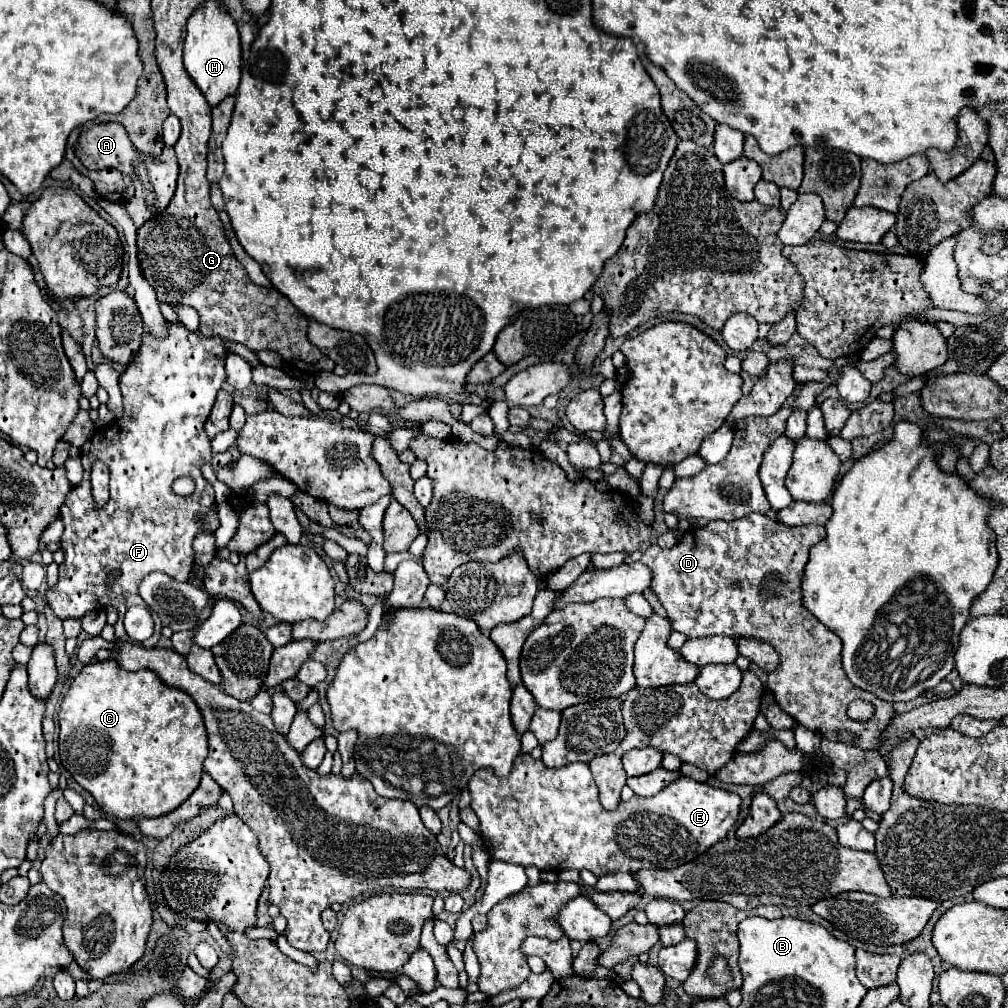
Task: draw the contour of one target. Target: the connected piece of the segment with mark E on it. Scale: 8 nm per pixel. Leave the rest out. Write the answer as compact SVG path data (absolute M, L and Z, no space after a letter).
M520 754L514 762L514 768L512 768L512 774L506 776L506 778L500 778L496 774L492 774L490 768L482 768L482 770L476 770L476 774L470 778L470 784L468 784L468 792L470 792L470 808L476 812L478 820L480 820L480 832L482 832L482 840L484 840L484 846L488 850L488 854L494 858L494 860L504 860L504 862L512 862L512 864L518 864L518 866L536 866L540 870L566 870L566 868L572 868L572 870L590 870L594 872L596 876L604 876L604 874L610 874L610 872L636 872L636 870L642 870L642 868L674 868L674 866L682 866L690 860L694 860L696 856L700 856L702 852L706 852L710 846L726 840L728 832L732 830L732 826L736 824L738 820L738 814L740 814L740 804L742 804L742 798L734 792L728 792L724 788L714 788L706 782L696 782L692 778L678 778L676 782L672 782L670 786L666 786L664 790L660 790L656 796L650 796L650 798L642 798L642 796L632 796L628 802L622 802L622 812L606 812L602 808L602 804L598 802L598 790L596 790L596 784L594 784L594 778L592 778L592 772L588 768L588 764L568 764L568 766L562 766L558 770L550 770L546 768L540 760L532 760L530 754Z

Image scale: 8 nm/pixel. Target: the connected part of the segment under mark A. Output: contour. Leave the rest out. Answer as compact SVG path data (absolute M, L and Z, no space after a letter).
M106 122L106 124L92 126L88 132L80 136L76 144L76 156L88 170L100 170L104 166L110 166L132 178L136 194L126 202L126 210L138 228L146 224L148 218L154 218L156 214L166 210L166 206L172 202L176 190L176 178L178 178L178 162L176 162L174 148L166 146L160 156L142 154L134 148L122 124Z

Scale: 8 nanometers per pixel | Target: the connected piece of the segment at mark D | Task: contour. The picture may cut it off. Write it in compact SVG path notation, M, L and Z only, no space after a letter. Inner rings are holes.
M750 514L734 522L716 520L704 528L692 528L672 550L662 550L658 544L652 544L642 554L642 562L652 570L650 590L656 594L658 602L668 612L672 630L684 632L688 638L722 634L730 638L752 636L770 642L780 656L778 670L768 676L768 690L772 690L778 706L798 724L822 734L822 738L840 742L838 734L850 732L854 734L852 746L860 750L872 750L874 746L878 746L878 734L894 716L894 704L856 688L848 680L842 668L842 640L834 636L832 630L826 630L826 626L822 626L822 622L818 622L818 618L814 618L814 614L808 614L806 606L802 606L802 574L808 562L808 552L824 536L826 530L818 524L790 528L778 520L770 520L768 516ZM852 700L872 702L876 708L872 720L850 720L846 716L846 706Z

